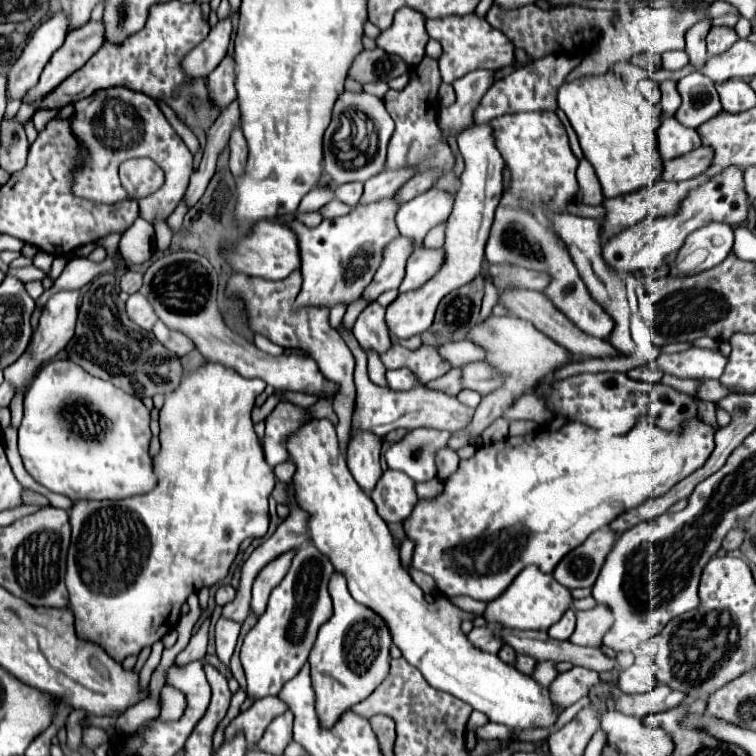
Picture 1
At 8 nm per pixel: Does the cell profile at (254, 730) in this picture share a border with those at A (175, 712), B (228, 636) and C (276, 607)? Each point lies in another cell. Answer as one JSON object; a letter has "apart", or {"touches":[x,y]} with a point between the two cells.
{"A":"apart","B":"apart","C":{"touches":[266,696]}}

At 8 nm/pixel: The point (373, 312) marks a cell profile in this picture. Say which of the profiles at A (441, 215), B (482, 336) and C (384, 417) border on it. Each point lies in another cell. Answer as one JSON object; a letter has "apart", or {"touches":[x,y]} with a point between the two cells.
{"A":"apart","B":"apart","C":{"touches":[358,343]}}

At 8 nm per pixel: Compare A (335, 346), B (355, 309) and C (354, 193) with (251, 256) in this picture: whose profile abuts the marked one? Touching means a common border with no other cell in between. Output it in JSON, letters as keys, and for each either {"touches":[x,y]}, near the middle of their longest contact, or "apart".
{"A":{"touches":[265,278]},"B":"apart","C":"apart"}

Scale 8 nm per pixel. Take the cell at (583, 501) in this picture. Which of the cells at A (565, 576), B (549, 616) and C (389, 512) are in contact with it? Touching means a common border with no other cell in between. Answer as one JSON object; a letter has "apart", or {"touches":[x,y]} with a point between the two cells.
{"A":{"touches":[578,545]},"B":{"touches":[518,574]},"C":{"touches":[410,513]}}

